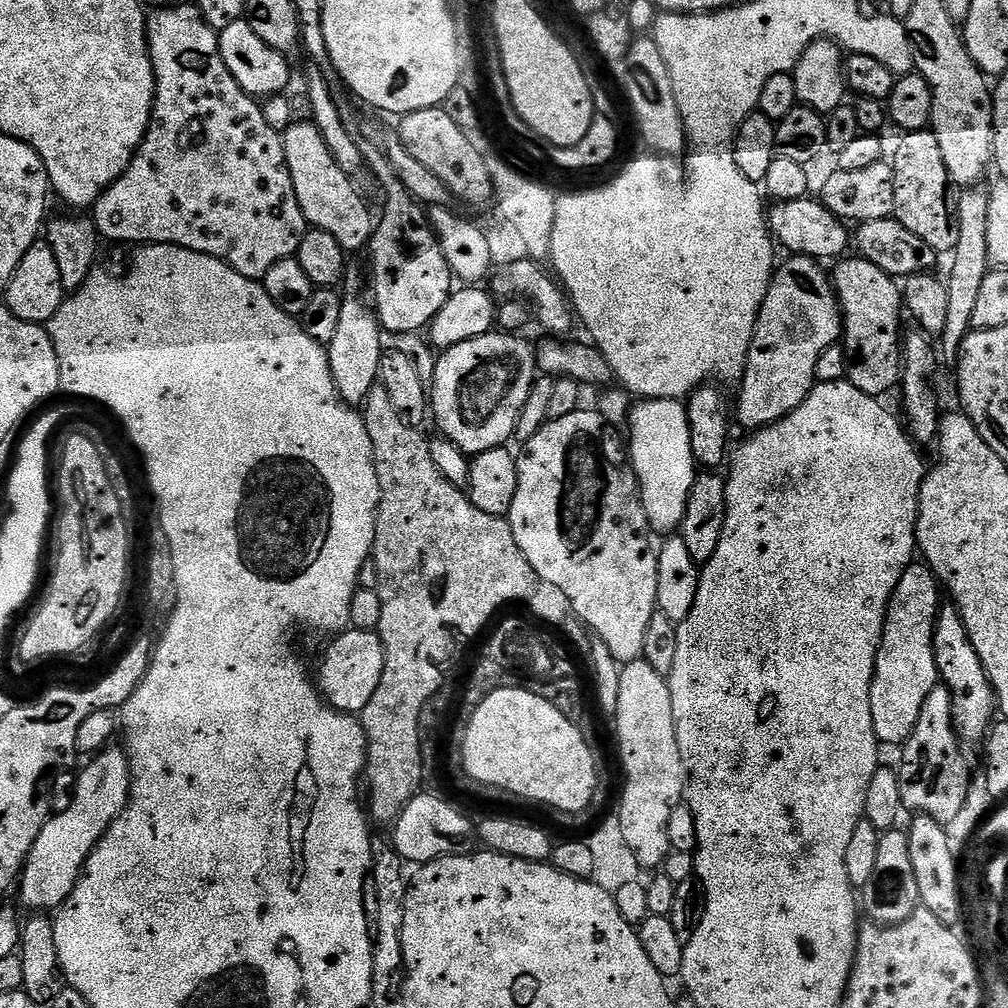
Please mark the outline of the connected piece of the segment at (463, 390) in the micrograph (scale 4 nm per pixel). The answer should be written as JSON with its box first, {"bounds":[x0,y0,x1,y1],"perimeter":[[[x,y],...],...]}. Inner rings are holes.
{"bounds":[430,330,538,457],"perimeter":[[[493,330],[485,336],[458,342],[458,346],[445,348],[439,353],[430,389],[430,412],[434,420],[436,416],[439,435],[454,442],[454,446],[468,453],[469,457],[507,445],[507,440],[511,441],[516,435],[516,423],[522,414],[522,406],[526,406],[526,398],[538,378],[535,347],[531,343],[528,345],[523,338],[520,334]]]}

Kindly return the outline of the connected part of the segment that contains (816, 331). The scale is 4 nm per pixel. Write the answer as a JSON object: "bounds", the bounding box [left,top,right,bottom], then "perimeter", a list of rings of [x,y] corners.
{"bounds":[736,254,844,430],"perimeter":[[[795,254],[775,269],[773,278],[768,284],[766,298],[760,307],[760,313],[754,326],[754,334],[750,342],[748,360],[744,363],[744,375],[739,381],[740,401],[736,404],[736,412],[740,415],[740,424],[747,430],[759,430],[776,424],[786,418],[815,389],[818,381],[818,358],[822,358],[822,350],[834,346],[841,339],[844,330],[844,315],[840,313],[840,300],[836,289],[830,283],[827,271],[823,272],[817,261],[808,256]]]}

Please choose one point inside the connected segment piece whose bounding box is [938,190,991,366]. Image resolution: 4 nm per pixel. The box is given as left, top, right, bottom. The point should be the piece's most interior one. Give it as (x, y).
(971, 262)

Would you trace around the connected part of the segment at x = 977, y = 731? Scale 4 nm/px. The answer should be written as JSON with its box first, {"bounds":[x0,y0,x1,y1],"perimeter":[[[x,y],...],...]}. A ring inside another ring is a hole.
{"bounds":[932,602,998,742],"perimeter":[[[948,602],[941,607],[936,617],[932,645],[936,651],[936,670],[939,679],[943,687],[948,688],[952,694],[957,736],[964,742],[983,741],[998,712],[996,692],[982,666],[982,658],[978,658],[978,650],[974,650],[974,642],[970,642],[970,634],[966,634],[966,626],[955,604]]]}

